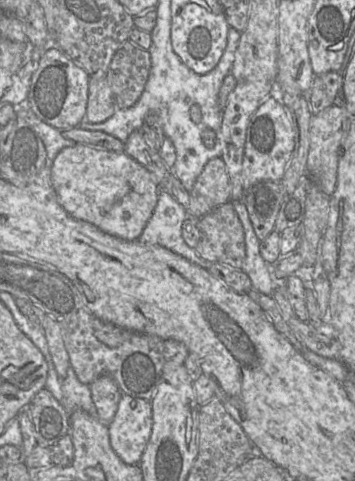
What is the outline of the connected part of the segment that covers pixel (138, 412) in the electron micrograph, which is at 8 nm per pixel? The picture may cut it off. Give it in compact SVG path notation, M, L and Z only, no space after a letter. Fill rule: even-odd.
M122 394L108 430L118 457L127 465L139 464L152 431L151 402Z

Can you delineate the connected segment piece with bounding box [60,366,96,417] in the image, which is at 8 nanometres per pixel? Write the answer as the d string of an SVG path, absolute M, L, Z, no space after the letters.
M69 366L66 377L61 382L62 401L68 415L76 409L82 409L96 417L96 407L91 398L89 385L83 384L76 376L74 369Z

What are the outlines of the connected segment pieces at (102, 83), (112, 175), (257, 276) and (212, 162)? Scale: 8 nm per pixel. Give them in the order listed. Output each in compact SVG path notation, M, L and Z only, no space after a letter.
M97 72L90 75L85 114L86 121L90 123L104 122L115 113L116 109L106 73Z
M84 144L66 147L57 154L51 165L51 182L60 205L71 217L125 241L138 240L153 214L160 191L150 172L125 152L102 150Z
M234 201L234 209L243 226L246 254L241 270L247 274L251 280L252 288L259 293L272 295L276 288L276 282L270 265L260 254L260 240L257 238L248 210L243 201Z
M218 157L210 159L190 191L190 201L187 208L188 218L199 220L214 208L231 200L231 184L225 162Z

